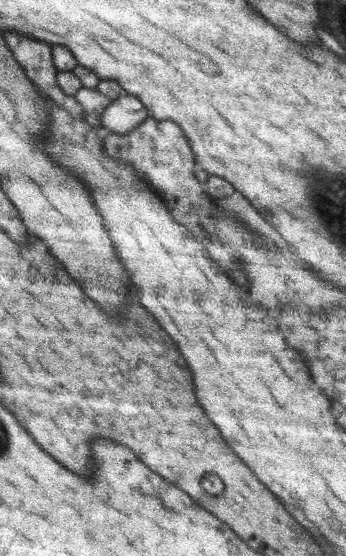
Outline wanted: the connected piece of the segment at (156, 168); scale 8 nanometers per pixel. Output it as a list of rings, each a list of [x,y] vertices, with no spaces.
[[[147,118],[136,129],[125,134],[127,144],[123,144],[116,133],[105,132],[101,136],[105,138],[105,152],[119,156],[133,166],[139,179],[147,181],[153,187],[153,191],[165,201],[173,219],[189,226],[189,230],[193,230],[193,236],[197,236],[197,242],[201,242],[211,256],[217,256],[215,260],[223,268],[227,268],[227,270],[239,268],[235,250],[217,248],[217,242],[211,242],[211,234],[209,231],[203,230],[203,226],[201,226],[201,222],[209,220],[213,216],[213,212],[189,212],[189,210],[213,210],[213,202],[211,202],[212,197],[207,193],[206,183],[201,183],[195,177],[197,165],[193,158],[193,150],[189,146],[183,130],[175,122],[171,122],[171,120],[161,122],[154,118]]]

